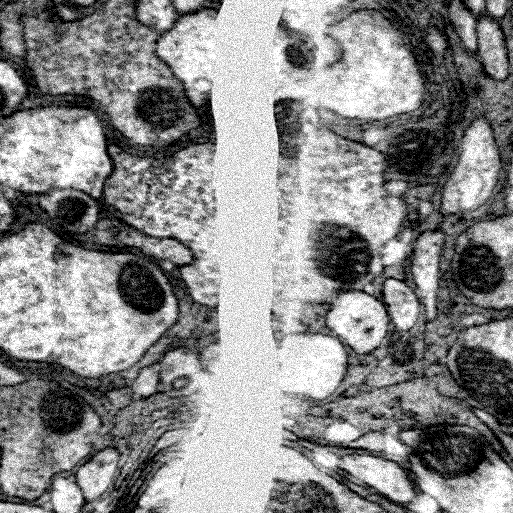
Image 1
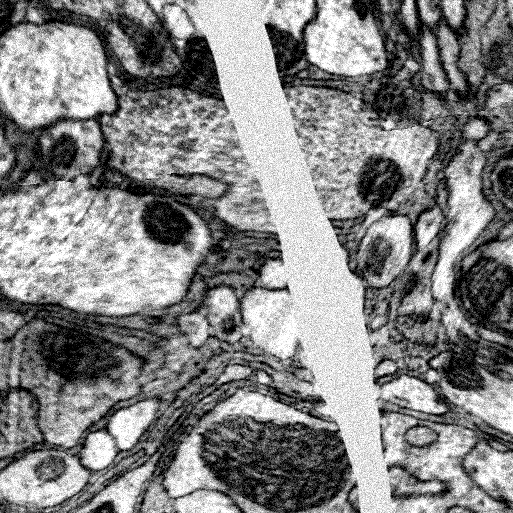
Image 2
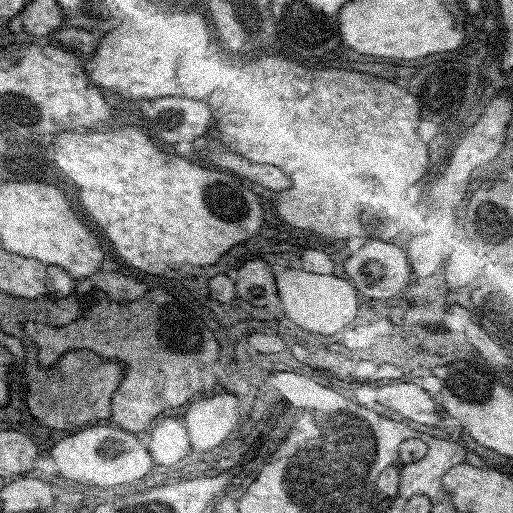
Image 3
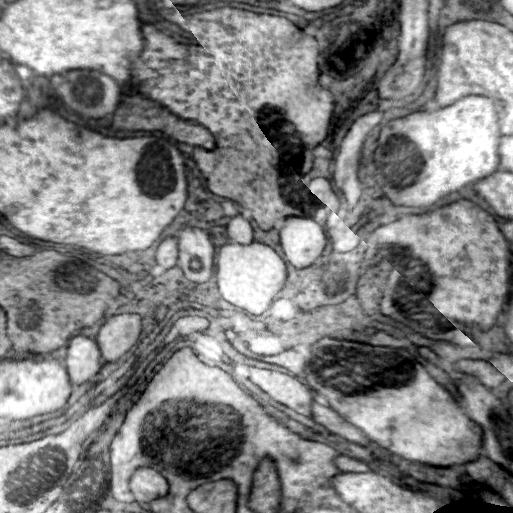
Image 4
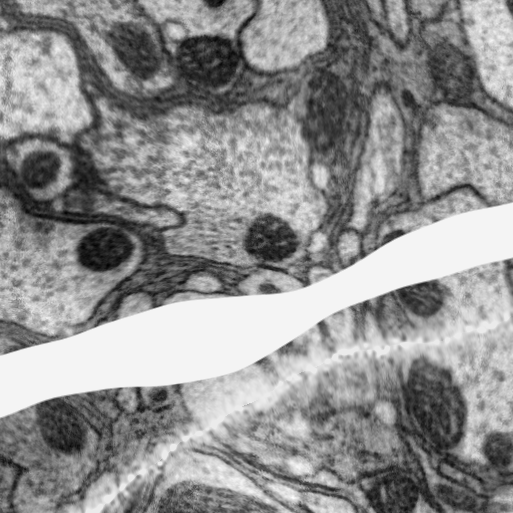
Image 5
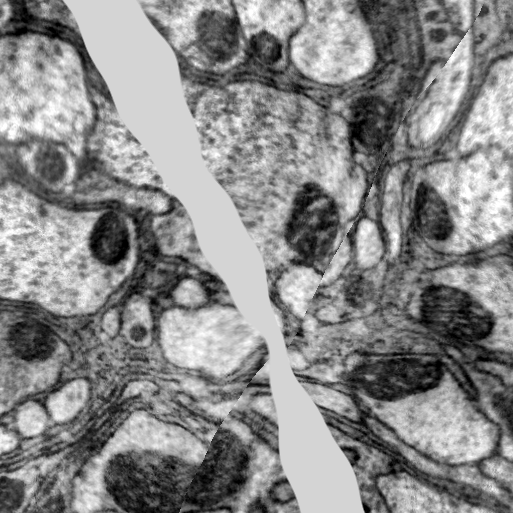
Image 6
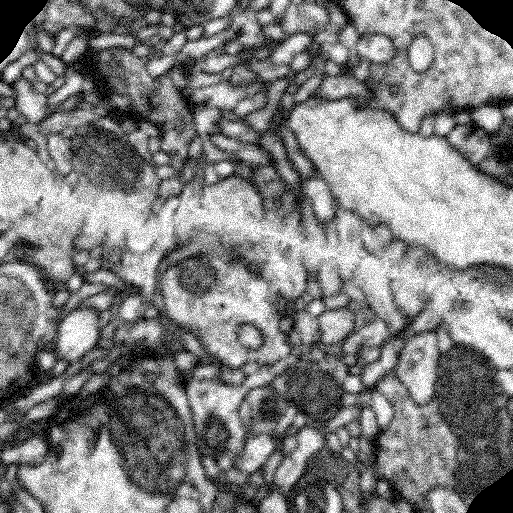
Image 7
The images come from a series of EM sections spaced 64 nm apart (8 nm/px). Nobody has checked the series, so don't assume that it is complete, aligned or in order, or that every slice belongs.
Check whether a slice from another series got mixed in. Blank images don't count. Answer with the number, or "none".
7

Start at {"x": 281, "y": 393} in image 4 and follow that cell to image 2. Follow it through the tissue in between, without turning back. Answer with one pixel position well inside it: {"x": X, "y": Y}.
{"x": 409, "y": 391}

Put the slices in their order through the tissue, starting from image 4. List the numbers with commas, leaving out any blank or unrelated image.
4, 6, 1, 5, 3, 2

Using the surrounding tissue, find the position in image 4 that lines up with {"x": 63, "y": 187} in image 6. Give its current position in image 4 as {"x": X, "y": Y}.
{"x": 104, "y": 116}

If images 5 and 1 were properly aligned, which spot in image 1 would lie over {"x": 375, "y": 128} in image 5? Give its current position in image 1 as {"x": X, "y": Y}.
{"x": 469, "y": 160}

